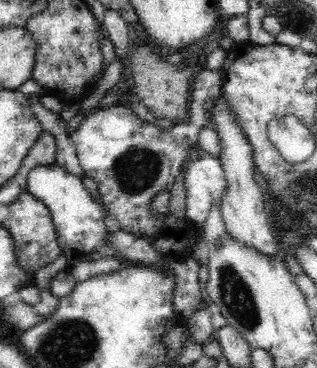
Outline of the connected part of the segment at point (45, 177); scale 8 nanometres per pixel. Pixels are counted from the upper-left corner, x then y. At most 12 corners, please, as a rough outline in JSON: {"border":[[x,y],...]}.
{"border":[[56,162],[33,168],[27,191],[50,211],[70,263],[120,255],[107,208]]}

